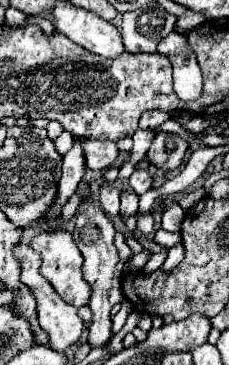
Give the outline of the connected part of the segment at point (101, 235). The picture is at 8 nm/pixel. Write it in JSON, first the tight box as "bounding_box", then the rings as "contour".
{"bounding_box":[73,181,125,349],"contour":[[[81,181],[79,187],[77,187],[77,191],[83,197],[83,203],[79,207],[79,217],[75,221],[73,239],[75,239],[81,255],[83,255],[83,277],[85,277],[85,281],[89,281],[91,291],[93,291],[91,293],[91,299],[89,299],[89,307],[93,311],[93,321],[89,325],[89,345],[93,349],[97,349],[97,347],[105,347],[107,341],[113,337],[113,333],[111,333],[111,327],[113,327],[111,307],[115,303],[121,303],[125,299],[123,289],[121,289],[121,269],[123,269],[123,261],[119,259],[117,249],[113,245],[113,235],[115,235],[113,223],[99,209],[99,205],[95,205],[95,203],[91,203],[87,199],[87,195],[89,195],[87,183]]]}

